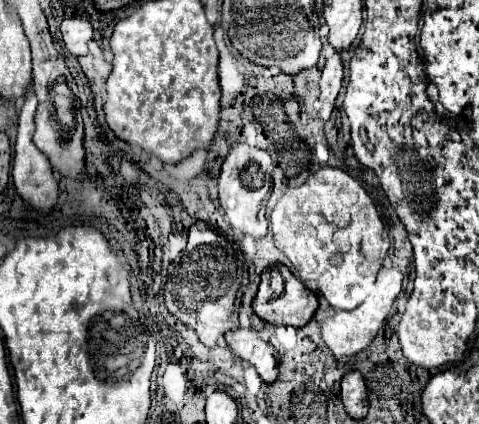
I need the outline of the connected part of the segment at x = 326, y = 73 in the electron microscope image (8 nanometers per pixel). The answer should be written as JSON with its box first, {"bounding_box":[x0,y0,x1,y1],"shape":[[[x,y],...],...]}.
{"bounding_box":[320,54,344,120],"shape":[[[334,54],[326,62],[322,70],[322,78],[320,78],[320,116],[322,120],[328,120],[330,112],[334,110],[336,96],[342,88],[342,78],[344,78],[342,60],[340,60],[340,54]]]}

